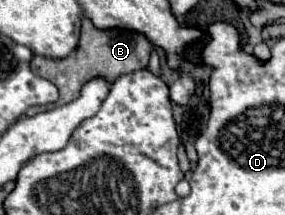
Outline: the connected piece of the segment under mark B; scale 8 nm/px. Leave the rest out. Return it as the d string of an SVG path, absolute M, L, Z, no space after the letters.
M82 19L82 37L80 37L80 43L76 47L74 53L70 53L70 57L64 57L64 59L46 59L46 57L40 57L40 55L34 55L32 57L32 71L38 75L38 77L44 77L48 79L50 83L54 83L60 91L60 97L56 103L48 103L48 105L36 105L36 107L30 107L26 111L28 117L36 115L36 113L42 113L42 111L48 111L48 109L54 109L58 105L64 105L64 103L70 103L74 99L80 97L80 89L86 81L94 79L94 69L98 69L98 73L110 73L110 77L120 77L124 73L132 73L132 71L140 71L140 69L146 69L148 65L148 59L150 59L150 51L152 51L152 45L148 43L148 39L140 33L132 33L132 31L124 31L124 29L110 29L110 31L100 31L92 25L90 19Z

